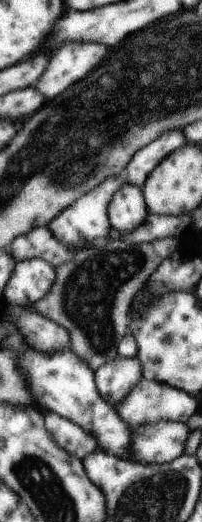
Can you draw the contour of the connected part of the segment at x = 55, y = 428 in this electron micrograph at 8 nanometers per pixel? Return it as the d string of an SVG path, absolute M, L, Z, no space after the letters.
M47 412L45 413L45 427L53 439L57 439L57 445L64 448L69 455L75 456L83 461L83 457L91 451L98 449L95 445L96 438L85 432L82 427L67 421L64 417Z

